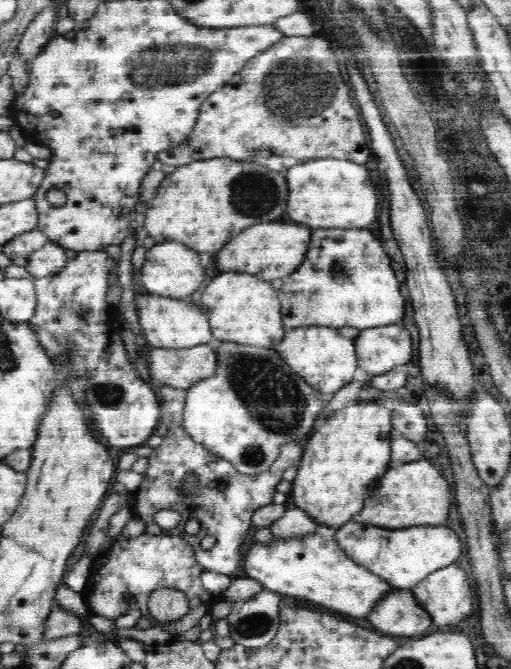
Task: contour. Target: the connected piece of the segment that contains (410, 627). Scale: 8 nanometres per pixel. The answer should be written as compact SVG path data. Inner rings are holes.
M410 589L395 590L398 592L386 596L372 612L368 618L370 624L392 636L420 636L428 632L432 626L430 613L422 608Z

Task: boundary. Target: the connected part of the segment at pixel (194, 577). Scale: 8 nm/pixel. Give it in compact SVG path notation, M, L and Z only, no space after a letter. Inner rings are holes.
M142 534L134 540L120 538L105 552L106 564L95 566L87 580L86 589L81 594L89 606L90 614L96 618L116 620L127 612L127 603L124 593L130 592L138 602L142 620L135 626L138 630L148 630L153 624L153 619L148 609L148 600L154 590L169 588L178 590L186 595L189 602L189 611L186 616L178 620L166 621L164 629L168 634L178 636L200 624L200 619L209 614L211 606L216 602L216 596L206 590L200 575L205 571L195 557L195 549L181 536L162 535L150 536Z

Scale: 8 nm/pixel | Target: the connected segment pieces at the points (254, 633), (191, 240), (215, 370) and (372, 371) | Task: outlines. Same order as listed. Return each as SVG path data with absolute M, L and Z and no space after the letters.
M264 588L248 602L234 602L234 610L225 619L229 624L230 638L249 649L268 646L276 636L280 619L280 594Z
M232 159L200 160L166 174L156 196L147 205L144 226L156 243L178 241L194 252L217 253L233 236L258 224L287 221L287 201L291 194L286 171L276 172L255 162Z
M212 341L196 348L183 351L161 351L152 348L148 356L150 377L158 386L170 387L188 393L192 388L205 381L214 379L219 374L219 345Z
M403 324L360 332L354 344L360 370L372 377L389 374L414 358L414 342Z

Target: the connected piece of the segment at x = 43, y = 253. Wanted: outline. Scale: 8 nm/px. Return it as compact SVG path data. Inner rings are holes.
M48 242L40 250L36 250L28 259L26 270L34 278L44 278L60 274L62 269L66 268L68 264L64 247L52 242Z

